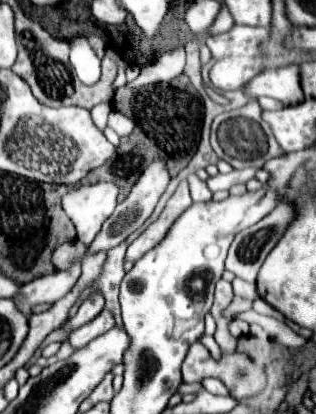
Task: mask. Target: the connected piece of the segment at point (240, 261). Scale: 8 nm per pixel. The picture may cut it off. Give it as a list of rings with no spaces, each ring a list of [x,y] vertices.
[[[280,202],[268,216],[264,216],[258,224],[246,228],[244,232],[236,234],[230,250],[228,250],[228,258],[226,258],[226,270],[234,272],[238,278],[254,284],[256,282],[256,276],[258,276],[258,270],[264,262],[264,258],[270,254],[270,250],[278,244],[278,240],[284,236],[286,228],[294,222],[296,218],[296,206],[292,202]]]

